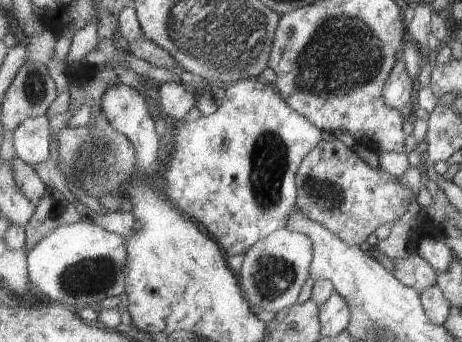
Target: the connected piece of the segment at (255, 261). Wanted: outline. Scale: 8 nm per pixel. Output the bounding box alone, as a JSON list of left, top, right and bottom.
[238,227,314,314]

